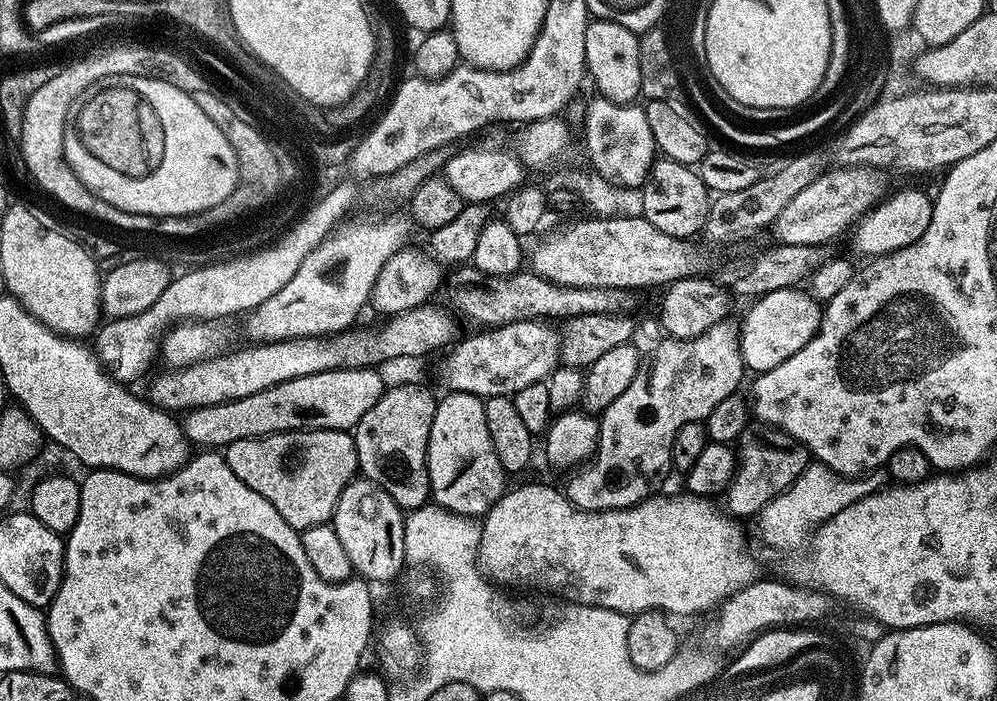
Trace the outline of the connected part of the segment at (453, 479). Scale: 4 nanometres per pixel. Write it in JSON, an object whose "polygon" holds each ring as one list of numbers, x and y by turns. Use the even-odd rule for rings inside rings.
{"polygon":[[448,392,437,399,428,439,428,477,432,487,431,499,463,516,481,517,504,494,506,473,498,462,498,454,494,454,494,442,490,442,490,429,486,426,486,410,481,397,465,392]]}

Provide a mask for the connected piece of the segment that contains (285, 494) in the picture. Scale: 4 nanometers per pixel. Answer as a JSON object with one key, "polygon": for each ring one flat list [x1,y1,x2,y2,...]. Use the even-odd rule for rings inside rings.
{"polygon":[[309,428,303,432,275,432,272,436,248,436,227,445,222,452,224,461,250,486,257,494,262,494,282,518,292,528,303,530,310,526,318,526,331,521,336,512,336,503,346,490,346,486,354,479,358,472,356,462,356,438,351,431,339,432,338,430,314,430]]}

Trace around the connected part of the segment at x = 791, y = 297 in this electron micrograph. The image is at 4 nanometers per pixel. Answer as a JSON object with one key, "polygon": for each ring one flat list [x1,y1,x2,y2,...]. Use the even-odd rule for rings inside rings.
{"polygon":[[800,286,774,290,753,303,756,305,749,312,748,318,743,320,740,332,740,353,749,373,774,370,774,366,798,354,798,350,802,350,802,346,806,346,806,342,816,336,820,329,822,304,811,291,804,290]]}

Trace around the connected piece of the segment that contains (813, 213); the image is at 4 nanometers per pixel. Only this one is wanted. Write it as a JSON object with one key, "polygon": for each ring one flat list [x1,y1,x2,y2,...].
{"polygon":[[839,166,823,172,806,190,794,194,790,202,786,202,786,210,778,214,774,230,778,240,783,244,802,246,803,244,827,245,828,240,840,236,848,227,859,225,877,205,889,195,887,171,869,166]]}

